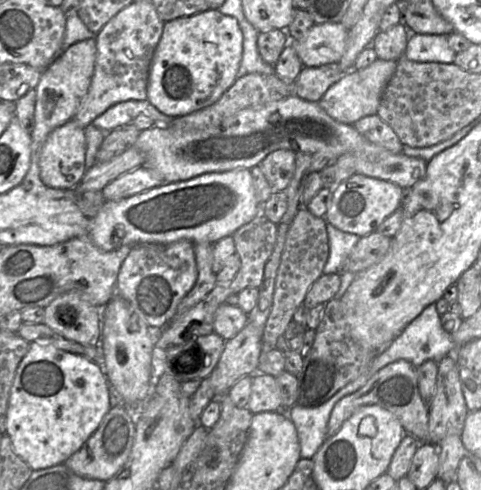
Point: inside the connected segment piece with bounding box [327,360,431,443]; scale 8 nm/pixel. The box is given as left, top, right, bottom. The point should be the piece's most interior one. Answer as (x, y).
(394, 387)

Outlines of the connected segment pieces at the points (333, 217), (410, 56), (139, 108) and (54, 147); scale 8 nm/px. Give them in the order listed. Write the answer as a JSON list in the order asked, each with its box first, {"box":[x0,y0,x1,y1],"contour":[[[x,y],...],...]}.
[{"box":[324,173,406,237],"contour":[[[354,173],[333,188],[332,201],[324,218],[343,232],[364,237],[400,208],[405,195],[406,190],[395,183]]]},{"box":[404,33,457,63],"contour":[[[411,33],[404,58],[416,62],[453,63],[457,53],[451,48],[448,36],[445,34]]]},{"box":[92,99,175,132],"contour":[[[148,99],[119,102],[94,119],[92,125],[106,132],[130,124],[139,115],[150,117],[154,126],[169,126],[175,117],[161,113]]]},{"box":[42,119,86,189],"contour":[[[74,119],[53,130],[42,148],[42,182],[51,188],[72,189],[83,178],[86,156],[85,128]]]}]

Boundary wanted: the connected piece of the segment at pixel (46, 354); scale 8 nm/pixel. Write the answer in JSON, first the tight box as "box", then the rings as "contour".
{"box":[6,342,111,470],"contour":[[[32,342],[21,360],[10,389],[6,431],[15,453],[33,470],[63,464],[96,431],[111,409],[110,386],[101,364],[51,344]]]}

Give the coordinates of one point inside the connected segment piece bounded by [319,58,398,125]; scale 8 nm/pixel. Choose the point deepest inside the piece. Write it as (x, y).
(358, 93)

